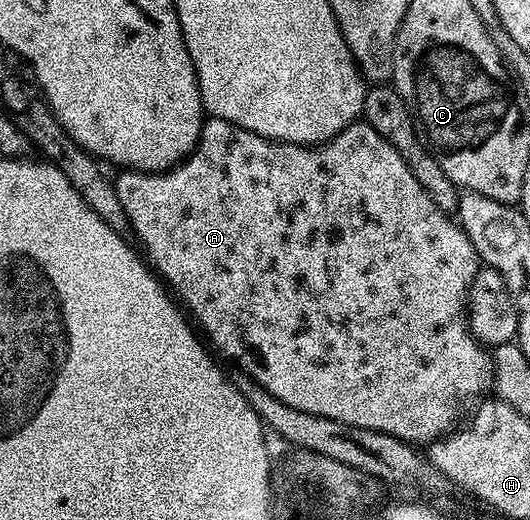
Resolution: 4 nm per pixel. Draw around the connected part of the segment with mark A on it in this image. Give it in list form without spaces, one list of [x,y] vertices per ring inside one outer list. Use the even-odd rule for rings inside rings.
[[[208,117],[200,132],[196,148],[180,164],[165,169],[163,173],[139,173],[137,169],[130,169],[117,172],[117,174],[117,177],[114,177],[117,197],[121,200],[122,211],[125,213],[127,224],[130,226],[131,231],[133,229],[136,232],[136,237],[140,240],[141,246],[139,245],[139,248],[142,250],[147,264],[155,270],[161,282],[183,302],[186,309],[186,304],[188,304],[189,310],[187,309],[187,312],[191,314],[194,321],[194,316],[196,316],[197,322],[195,321],[195,324],[198,326],[199,332],[206,338],[207,344],[221,358],[223,358],[222,356],[229,357],[237,365],[238,368],[236,369],[241,374],[252,378],[255,383],[265,388],[275,399],[286,403],[287,406],[297,408],[298,411],[310,412],[313,415],[325,416],[326,419],[338,419],[338,423],[346,423],[350,427],[366,427],[370,431],[382,431],[386,435],[394,435],[398,439],[407,441],[417,447],[424,447],[433,441],[440,440],[457,424],[455,421],[456,416],[460,413],[460,401],[466,400],[467,397],[477,396],[476,398],[479,398],[484,395],[479,395],[479,393],[486,391],[488,393],[493,388],[493,354],[476,340],[468,327],[468,310],[466,308],[468,289],[482,268],[482,262],[476,253],[474,243],[470,243],[470,239],[464,234],[459,224],[449,214],[443,213],[434,203],[434,199],[430,199],[430,195],[426,195],[426,191],[422,191],[422,183],[418,183],[418,179],[414,179],[414,175],[410,175],[410,167],[406,167],[402,155],[398,155],[398,151],[394,151],[394,147],[390,147],[390,143],[386,143],[386,139],[382,139],[382,135],[378,135],[378,131],[374,131],[374,127],[370,127],[367,121],[357,119],[344,128],[338,136],[331,137],[329,141],[323,143],[285,145],[283,141],[269,141],[268,138],[258,135],[254,131],[246,131],[226,119]]]

